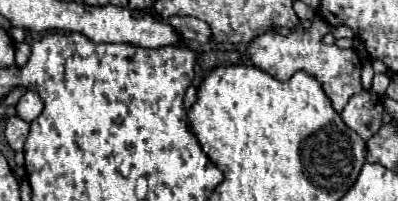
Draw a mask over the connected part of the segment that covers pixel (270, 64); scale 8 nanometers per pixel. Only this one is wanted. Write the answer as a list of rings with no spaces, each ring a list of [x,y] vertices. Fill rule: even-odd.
[[[316,16],[312,20],[310,28],[298,28],[292,30],[288,36],[282,36],[274,30],[268,30],[260,36],[256,36],[250,46],[248,46],[248,58],[252,60],[252,64],[264,72],[268,72],[270,76],[274,76],[276,80],[290,80],[294,72],[304,70],[310,76],[314,76],[320,84],[322,90],[326,92],[326,96],[330,98],[332,106],[336,112],[342,112],[344,106],[348,104],[348,100],[362,92],[362,84],[360,84],[360,58],[354,50],[340,50],[334,44],[324,44],[322,38],[324,34],[330,32],[330,26]]]

